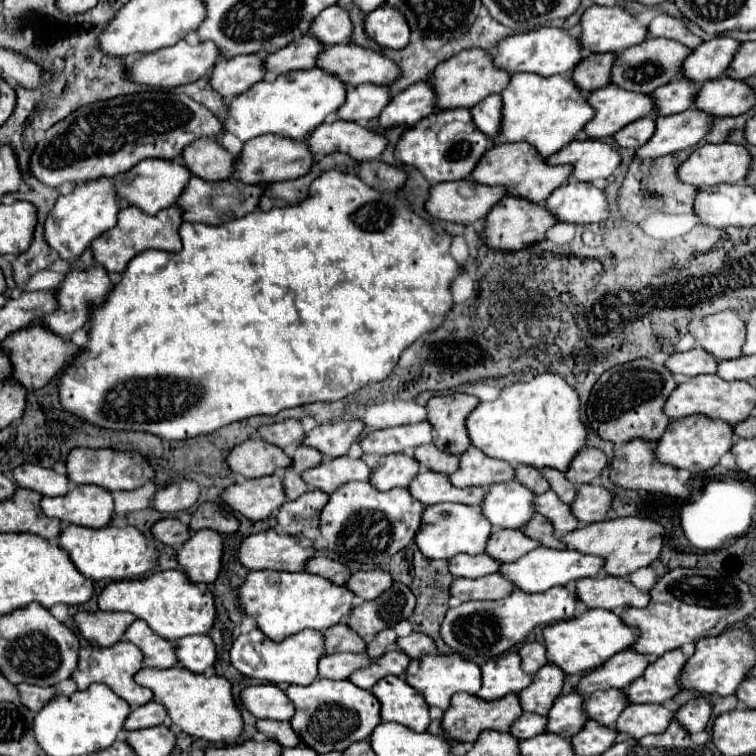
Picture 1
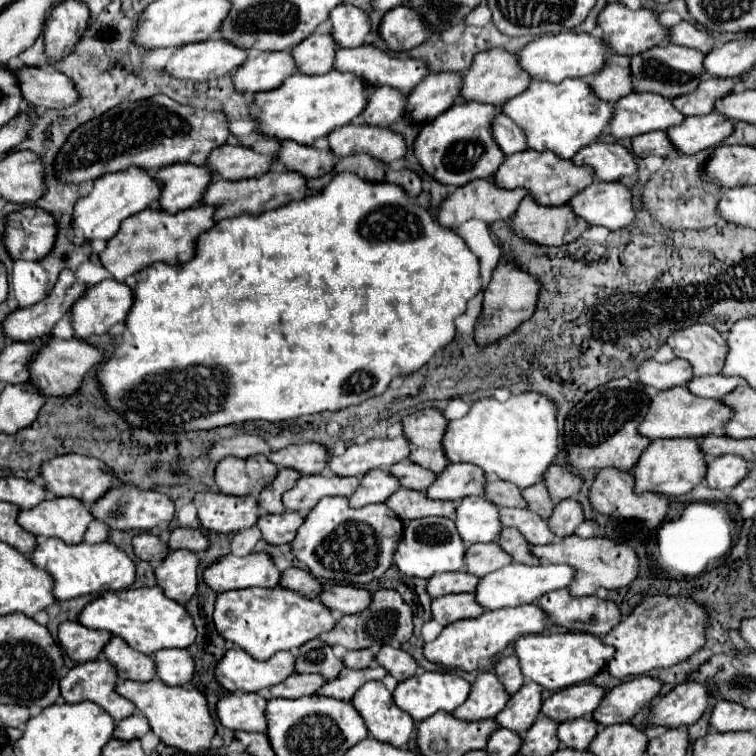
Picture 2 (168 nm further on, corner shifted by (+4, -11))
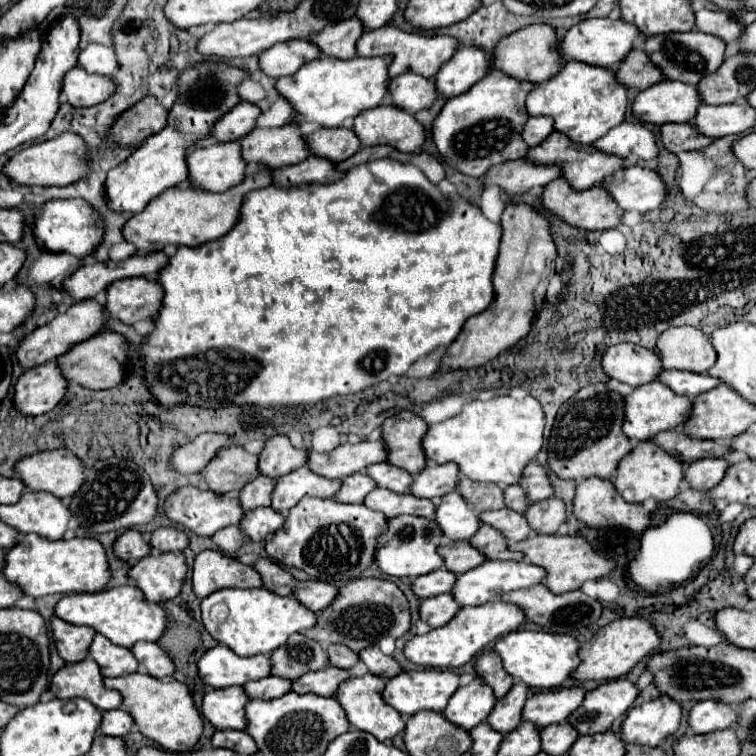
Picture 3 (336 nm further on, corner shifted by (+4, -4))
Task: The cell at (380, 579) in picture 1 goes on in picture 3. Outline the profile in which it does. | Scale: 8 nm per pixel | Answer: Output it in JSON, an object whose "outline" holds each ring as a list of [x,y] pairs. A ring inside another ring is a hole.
{"outline":[[[298,581],[294,597],[308,609],[314,609],[314,613],[322,613],[338,597],[338,587],[326,581]]]}

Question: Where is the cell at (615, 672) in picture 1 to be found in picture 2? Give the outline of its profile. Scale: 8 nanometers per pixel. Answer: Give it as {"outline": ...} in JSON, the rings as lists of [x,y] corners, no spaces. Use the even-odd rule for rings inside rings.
{"outline":[[[576,684],[554,692],[548,700],[544,700],[540,714],[556,722],[588,718],[602,702],[602,696],[604,690],[594,684]]]}

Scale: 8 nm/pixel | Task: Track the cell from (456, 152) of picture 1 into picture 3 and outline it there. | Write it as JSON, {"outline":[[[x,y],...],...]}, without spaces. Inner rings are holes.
{"outline":[[[488,73],[472,89],[468,89],[468,93],[448,99],[438,117],[432,121],[430,129],[440,157],[450,167],[470,177],[482,177],[496,163],[522,159],[528,151],[526,143],[520,137],[522,125],[528,119],[524,101],[532,87],[534,85],[528,81],[518,81],[502,73]]]}

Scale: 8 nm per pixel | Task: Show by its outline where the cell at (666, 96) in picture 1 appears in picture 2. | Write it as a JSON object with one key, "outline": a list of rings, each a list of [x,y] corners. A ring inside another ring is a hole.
{"outline":[[[740,76],[736,78],[726,78],[726,80],[716,80],[716,78],[704,78],[698,88],[686,96],[678,96],[674,100],[674,106],[684,114],[684,116],[704,116],[716,110],[716,100],[722,96],[728,96],[734,92],[734,86],[738,84]]]}

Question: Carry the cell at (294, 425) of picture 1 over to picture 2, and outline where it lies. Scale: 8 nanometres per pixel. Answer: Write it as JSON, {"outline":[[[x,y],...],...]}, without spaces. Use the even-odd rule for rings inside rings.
{"outline":[[[238,434],[232,438],[222,438],[212,448],[208,450],[208,458],[212,462],[220,462],[226,456],[238,456],[238,458],[248,458],[254,454],[268,454],[270,448],[260,436],[248,436],[248,434]]]}

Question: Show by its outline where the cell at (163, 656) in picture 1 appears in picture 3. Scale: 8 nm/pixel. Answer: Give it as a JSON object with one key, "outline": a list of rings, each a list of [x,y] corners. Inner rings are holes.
{"outline":[[[96,635],[90,645],[90,657],[100,665],[104,677],[120,677],[128,673],[136,673],[140,663],[134,653],[126,647],[118,647],[110,643],[104,635]]]}

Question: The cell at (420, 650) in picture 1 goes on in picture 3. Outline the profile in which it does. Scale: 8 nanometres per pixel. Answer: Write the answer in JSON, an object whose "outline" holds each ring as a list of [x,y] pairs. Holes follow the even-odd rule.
{"outline":[[[378,645],[362,649],[360,651],[360,659],[366,663],[370,673],[386,677],[386,679],[392,679],[392,677],[396,677],[402,671],[400,663],[392,655],[384,655]]]}

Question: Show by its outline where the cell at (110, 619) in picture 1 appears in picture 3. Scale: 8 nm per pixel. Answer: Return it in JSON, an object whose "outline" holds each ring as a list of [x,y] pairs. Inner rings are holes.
{"outline":[[[52,617],[52,633],[56,641],[56,649],[66,663],[76,663],[88,657],[88,647],[96,635],[92,627],[78,627],[60,617]]]}

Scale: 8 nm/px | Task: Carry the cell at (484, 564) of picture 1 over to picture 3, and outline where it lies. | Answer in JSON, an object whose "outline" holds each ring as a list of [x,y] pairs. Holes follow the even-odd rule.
{"outline":[[[436,569],[432,573],[420,575],[414,579],[412,589],[418,597],[432,597],[432,595],[442,595],[442,593],[450,593],[452,587],[456,585],[456,573],[450,573],[448,569]]]}

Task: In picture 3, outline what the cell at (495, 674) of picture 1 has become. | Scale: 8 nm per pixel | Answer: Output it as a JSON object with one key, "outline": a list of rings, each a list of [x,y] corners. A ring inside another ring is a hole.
{"outline":[[[474,677],[470,685],[460,687],[454,693],[444,715],[454,725],[470,731],[472,727],[480,725],[490,715],[494,705],[496,705],[496,697],[490,685],[486,685],[482,677]]]}

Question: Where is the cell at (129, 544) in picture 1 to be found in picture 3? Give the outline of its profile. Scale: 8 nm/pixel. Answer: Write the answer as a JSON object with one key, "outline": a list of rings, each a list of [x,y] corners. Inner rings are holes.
{"outline":[[[20,535],[18,543],[6,553],[6,579],[22,587],[26,595],[44,597],[52,593],[96,593],[112,579],[106,549],[98,539],[74,537],[70,541],[50,541],[38,535]]]}

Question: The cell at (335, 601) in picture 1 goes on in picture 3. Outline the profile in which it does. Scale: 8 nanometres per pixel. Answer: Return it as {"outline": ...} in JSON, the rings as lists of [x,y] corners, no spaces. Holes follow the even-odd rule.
{"outline":[[[220,589],[210,597],[202,599],[202,621],[208,633],[228,645],[238,655],[260,655],[270,653],[284,645],[290,635],[300,633],[316,625],[318,615],[304,607],[294,597],[282,597],[278,593],[260,589]]]}

